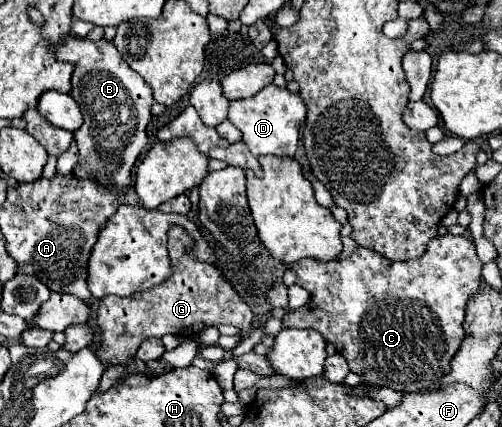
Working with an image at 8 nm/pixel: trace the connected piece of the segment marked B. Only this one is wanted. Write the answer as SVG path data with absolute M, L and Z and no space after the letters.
M68 37L56 55L60 61L76 59L70 97L80 105L84 115L82 127L74 131L74 141L80 155L86 157L74 167L72 173L78 179L92 179L100 185L114 187L114 191L124 191L130 187L130 171L138 155L148 145L146 127L152 119L152 89L128 67L116 47L106 39L86 41Z

